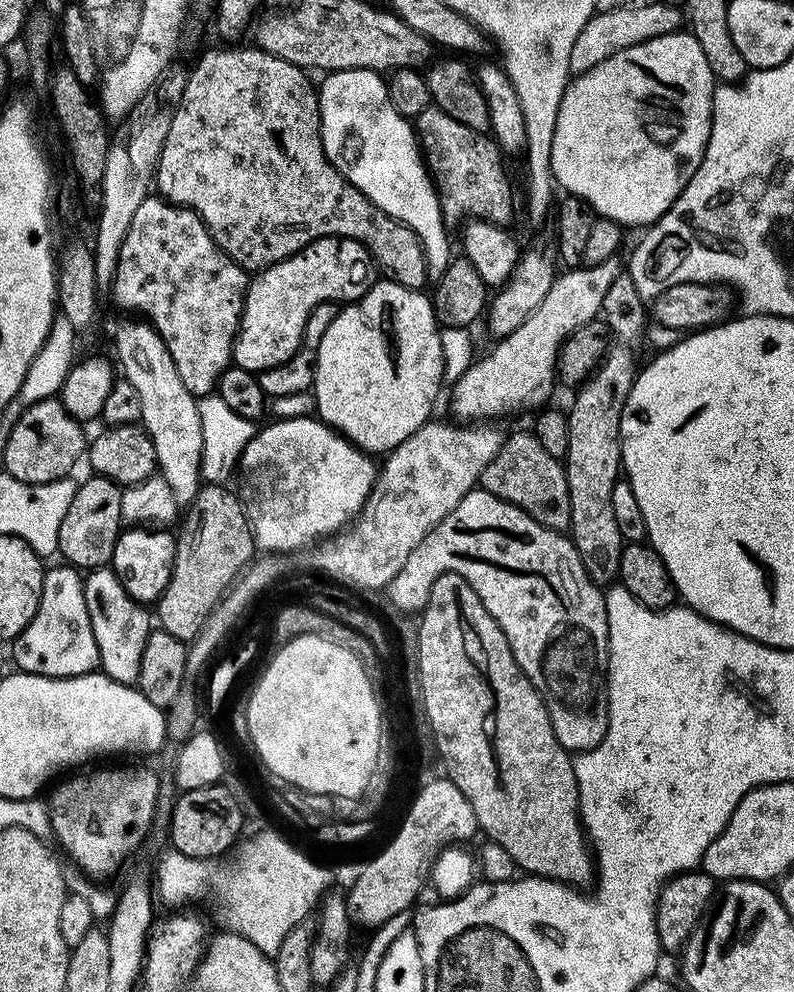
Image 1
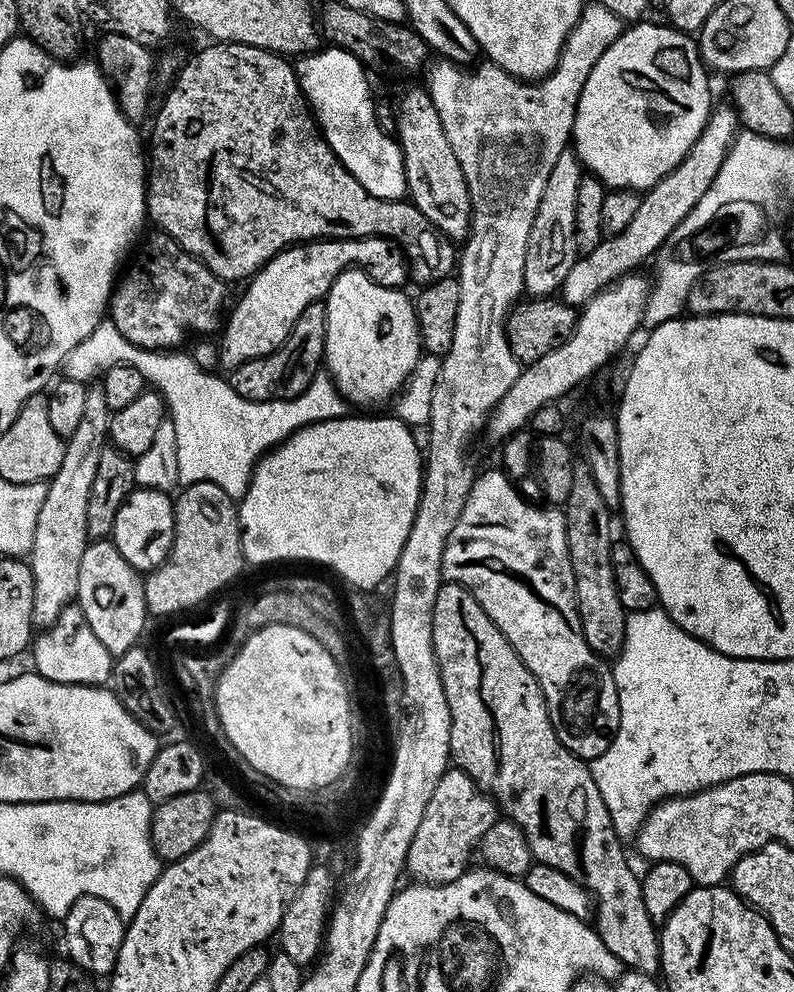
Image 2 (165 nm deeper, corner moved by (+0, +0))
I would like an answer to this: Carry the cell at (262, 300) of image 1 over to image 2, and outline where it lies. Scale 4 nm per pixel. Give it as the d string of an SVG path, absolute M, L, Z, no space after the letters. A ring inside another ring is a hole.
M362 236L360 238L342 237L330 240L306 240L302 244L294 244L291 248L283 248L272 260L269 260L255 276L247 281L244 294L232 312L232 318L227 319L222 333L224 337L218 340L220 358L225 369L231 370L250 362L259 356L278 350L286 342L286 338L294 330L302 310L306 306L323 301L328 295L330 286L347 268L362 268L372 280L387 288L403 289L410 280L410 261L401 245L385 236Z

